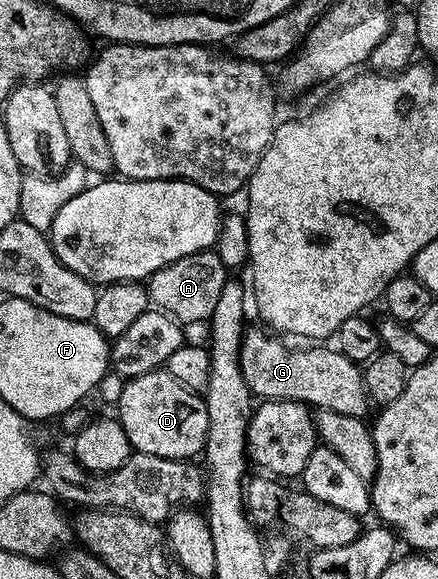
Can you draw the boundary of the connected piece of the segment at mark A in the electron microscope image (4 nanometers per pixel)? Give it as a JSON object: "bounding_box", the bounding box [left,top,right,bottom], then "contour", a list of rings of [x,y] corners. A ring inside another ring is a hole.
{"bounding_box":[149,251,228,325],"contour":[[[217,251],[193,252],[188,258],[180,258],[149,276],[150,302],[155,309],[173,316],[183,325],[198,324],[201,320],[203,323],[209,321],[212,310],[216,310],[220,290],[224,290],[227,279],[228,269],[220,262]]]}

